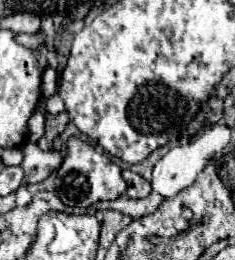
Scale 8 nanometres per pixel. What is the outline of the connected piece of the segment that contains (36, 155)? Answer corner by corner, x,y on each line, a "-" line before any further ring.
27,142
23,146
23,162
21,168
25,172
25,182
35,184
43,182
51,172
59,170
59,164
63,164
61,152
43,152
37,144

